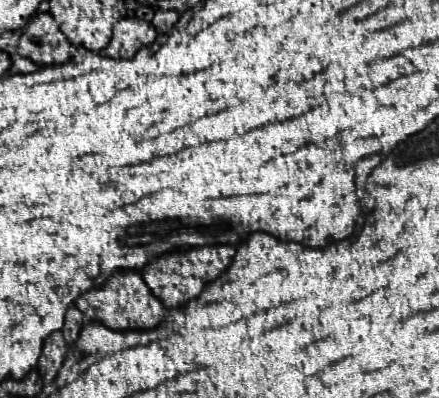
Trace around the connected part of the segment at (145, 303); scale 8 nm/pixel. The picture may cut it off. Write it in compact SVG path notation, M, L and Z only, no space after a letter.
M124 272L118 276L112 276L108 284L100 290L88 292L78 300L78 310L82 312L86 322L100 322L102 326L116 330L116 332L128 332L138 328L156 328L160 322L160 316L164 312L162 302L152 294L150 286L138 272Z

